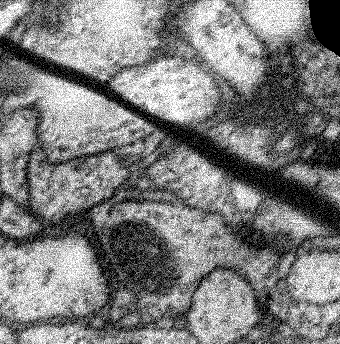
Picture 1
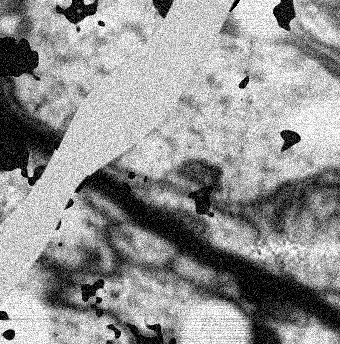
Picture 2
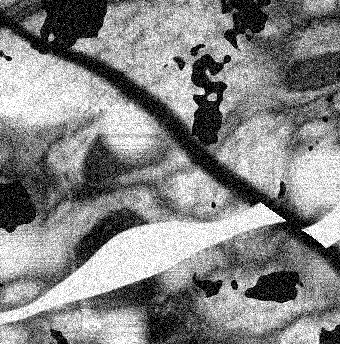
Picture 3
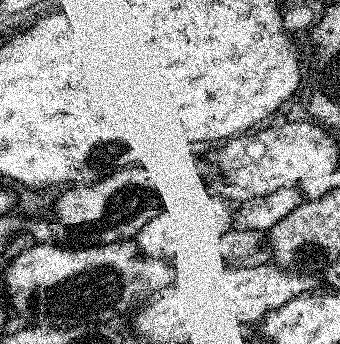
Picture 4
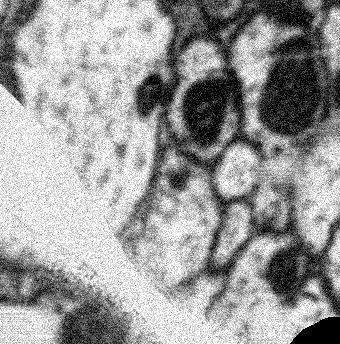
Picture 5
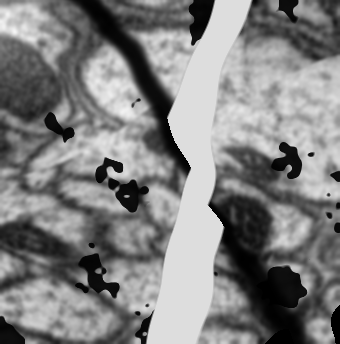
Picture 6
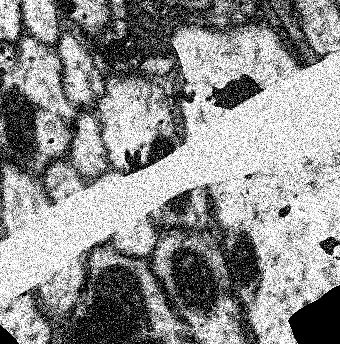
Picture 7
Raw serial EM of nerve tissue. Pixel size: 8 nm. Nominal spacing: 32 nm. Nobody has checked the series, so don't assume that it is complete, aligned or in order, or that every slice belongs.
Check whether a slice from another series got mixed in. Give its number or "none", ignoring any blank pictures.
1

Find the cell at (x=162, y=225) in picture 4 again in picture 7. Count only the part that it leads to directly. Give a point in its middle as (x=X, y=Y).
(x=133, y=236)

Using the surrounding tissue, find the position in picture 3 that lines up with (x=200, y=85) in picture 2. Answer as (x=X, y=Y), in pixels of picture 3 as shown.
(x=117, y=54)

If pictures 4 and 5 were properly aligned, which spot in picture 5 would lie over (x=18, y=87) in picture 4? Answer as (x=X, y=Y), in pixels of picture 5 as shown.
(x=76, y=16)

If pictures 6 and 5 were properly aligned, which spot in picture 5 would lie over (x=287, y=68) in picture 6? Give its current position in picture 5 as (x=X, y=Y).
(x=46, y=32)

